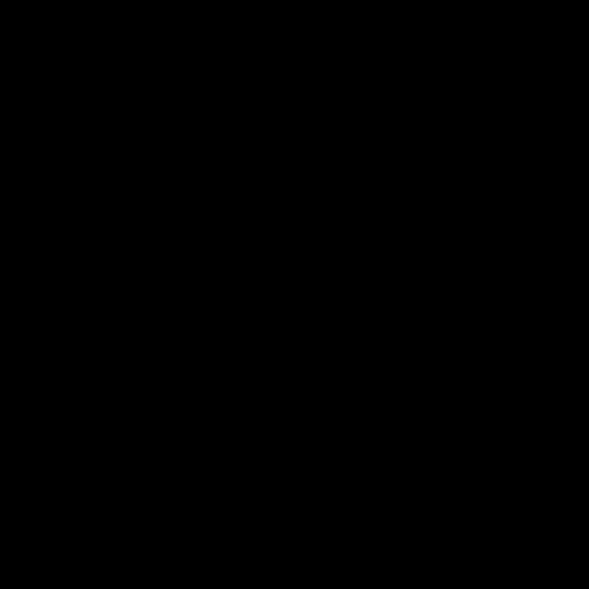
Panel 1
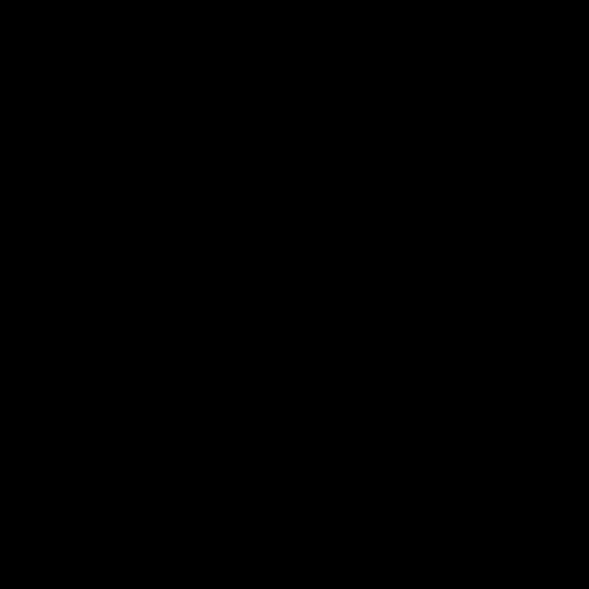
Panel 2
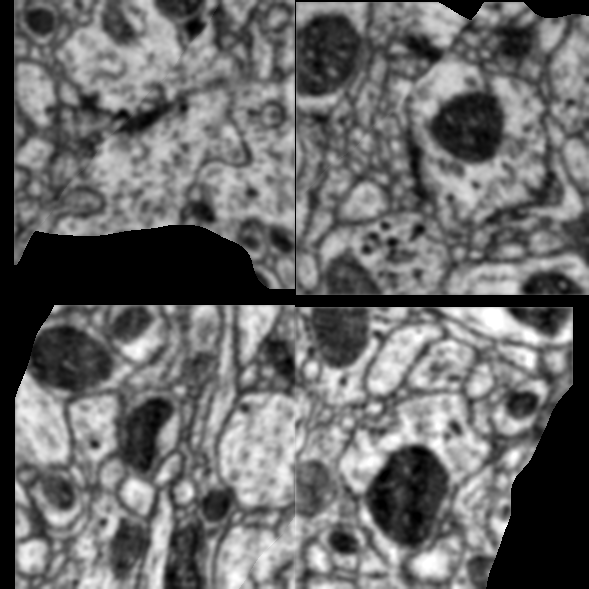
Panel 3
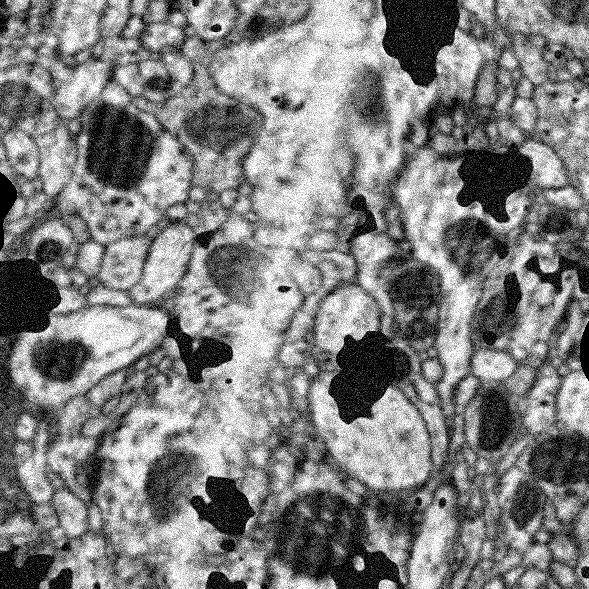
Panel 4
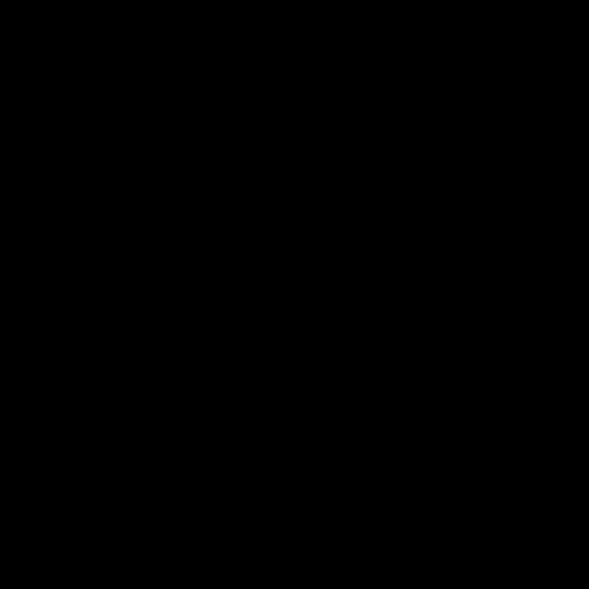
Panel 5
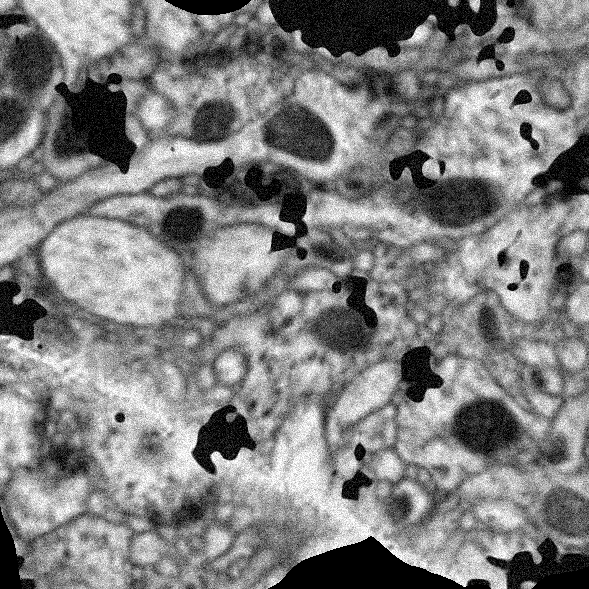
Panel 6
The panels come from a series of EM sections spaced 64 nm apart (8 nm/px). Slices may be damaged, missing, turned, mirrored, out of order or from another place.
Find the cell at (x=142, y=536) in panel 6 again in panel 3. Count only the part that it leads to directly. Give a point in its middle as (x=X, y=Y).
(x=575, y=156)

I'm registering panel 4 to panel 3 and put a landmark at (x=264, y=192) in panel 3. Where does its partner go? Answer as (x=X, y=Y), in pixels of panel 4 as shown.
(x=285, y=60)

